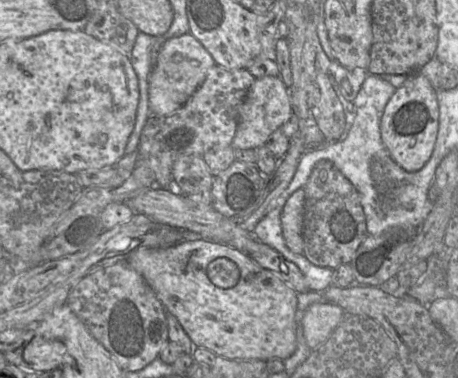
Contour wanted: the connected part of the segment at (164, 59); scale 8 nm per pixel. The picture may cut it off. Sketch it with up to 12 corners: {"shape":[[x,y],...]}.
{"shape":[[189,32],[166,40],[148,78],[150,114],[181,108],[214,65]]}

